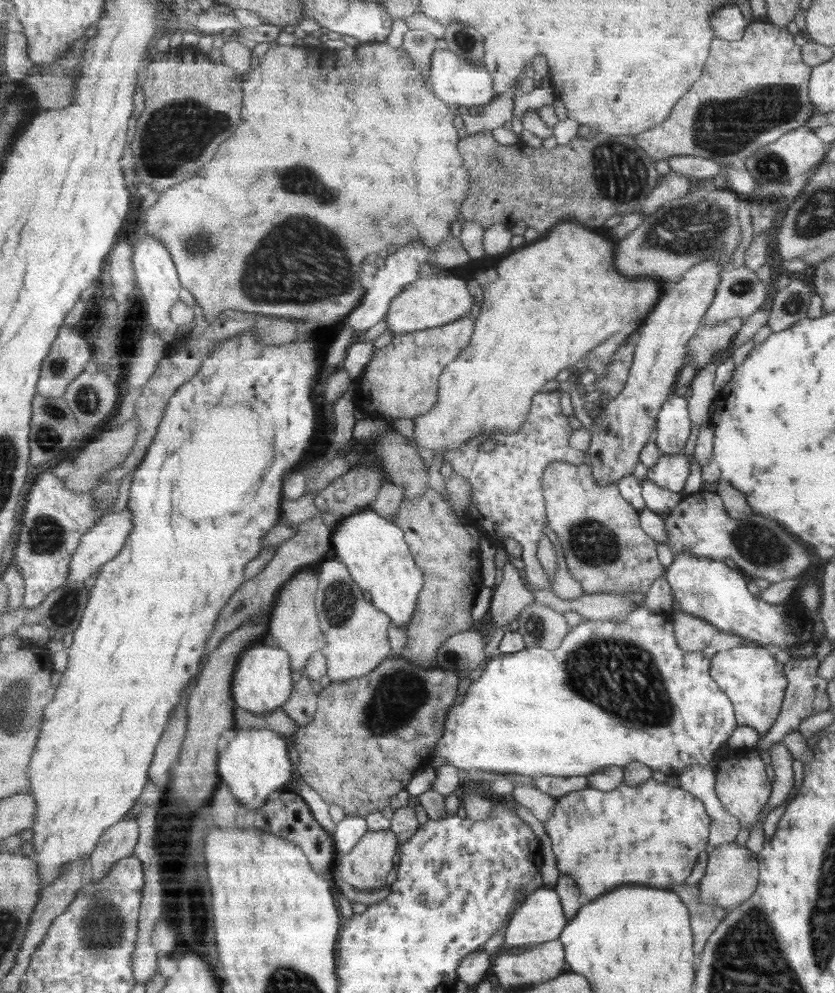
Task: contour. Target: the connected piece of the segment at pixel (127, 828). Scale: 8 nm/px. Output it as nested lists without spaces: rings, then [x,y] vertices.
[[[128,817],[108,828],[90,856],[90,882],[103,880],[115,863],[133,856],[139,837],[139,823]]]

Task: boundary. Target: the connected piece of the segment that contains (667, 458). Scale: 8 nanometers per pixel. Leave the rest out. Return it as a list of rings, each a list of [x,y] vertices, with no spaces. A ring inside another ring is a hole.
[[[685,452],[677,455],[662,454],[659,462],[648,469],[649,481],[673,493],[680,493],[691,476],[691,460],[685,456]]]

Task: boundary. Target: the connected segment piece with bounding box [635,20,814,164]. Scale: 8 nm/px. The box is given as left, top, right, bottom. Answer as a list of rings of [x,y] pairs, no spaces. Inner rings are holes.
[[[753,20],[745,27],[739,40],[711,39],[711,56],[707,56],[707,66],[702,67],[702,75],[695,85],[678,102],[665,122],[635,138],[639,146],[655,160],[667,162],[671,156],[689,155],[707,158],[717,164],[733,164],[737,160],[743,162],[743,158],[759,147],[775,142],[782,134],[798,126],[804,126],[814,112],[807,96],[809,78],[810,67],[803,64],[800,46],[795,44],[793,35],[786,27]]]

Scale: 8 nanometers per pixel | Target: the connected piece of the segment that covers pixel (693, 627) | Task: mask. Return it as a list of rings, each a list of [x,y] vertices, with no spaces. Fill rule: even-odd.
[[[680,612],[671,613],[670,616],[674,621],[679,646],[689,652],[703,650],[710,645],[713,635],[719,632],[714,626],[700,618],[695,618],[692,614]]]

